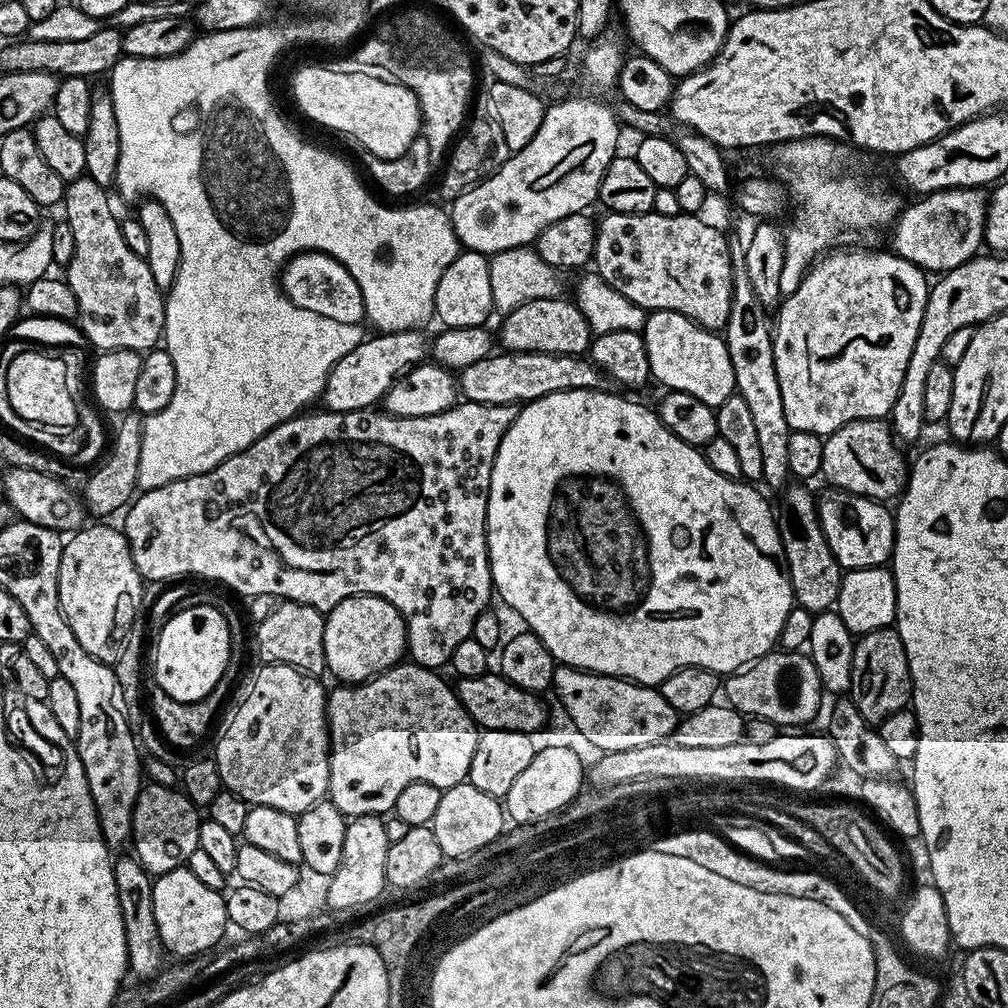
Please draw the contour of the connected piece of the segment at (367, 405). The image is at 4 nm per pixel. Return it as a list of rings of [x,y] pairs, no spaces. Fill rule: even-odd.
[[[409,330],[407,332],[380,332],[372,334],[369,338],[361,339],[350,354],[346,354],[330,370],[330,374],[324,379],[324,394],[322,404],[330,412],[363,412],[379,405],[384,396],[390,390],[390,386],[396,383],[409,368],[421,363],[426,356],[426,344],[424,348],[423,331]]]

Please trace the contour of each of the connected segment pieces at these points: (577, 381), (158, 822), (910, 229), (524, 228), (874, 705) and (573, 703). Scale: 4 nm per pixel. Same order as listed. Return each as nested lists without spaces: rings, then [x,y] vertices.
[[[497,351],[482,358],[482,362],[474,362],[474,366],[459,369],[458,388],[465,401],[474,404],[515,404],[523,405],[529,400],[537,400],[546,394],[569,392],[570,390],[600,390],[605,387],[606,377],[591,359],[584,356],[567,356],[566,354],[538,354],[537,352]]]
[[[149,783],[141,787],[132,815],[131,843],[136,844],[134,855],[140,865],[153,877],[187,865],[190,854],[198,848],[198,826],[202,819],[197,805],[175,787]]]
[[[947,188],[941,192],[932,192],[929,196],[913,199],[913,204],[903,209],[894,221],[891,251],[906,258],[911,264],[924,269],[925,273],[943,274],[962,266],[981,251],[984,241],[984,227],[988,217],[989,197],[979,188]]]
[[[574,96],[570,100],[560,100],[544,113],[542,126],[538,134],[522,146],[522,150],[511,153],[508,161],[479,184],[465,190],[450,204],[450,215],[454,234],[461,245],[470,252],[495,254],[511,248],[523,248],[535,241],[536,235],[550,222],[566,218],[566,214],[583,212],[597,203],[600,195],[600,183],[606,174],[606,166],[618,155],[616,143],[620,140],[622,125],[617,119],[613,105],[603,104],[600,100]]]
[[[895,627],[865,632],[855,641],[855,645],[850,699],[856,703],[868,724],[878,726],[890,718],[890,714],[905,711],[909,707],[912,676],[908,673],[906,650]]]
[[[557,667],[554,681],[554,693],[560,699],[562,707],[568,711],[572,724],[601,753],[621,752],[634,746],[650,746],[667,741],[676,730],[678,714],[666,698],[662,698],[659,687],[637,684],[618,676],[601,676],[598,672],[589,672],[583,668]]]

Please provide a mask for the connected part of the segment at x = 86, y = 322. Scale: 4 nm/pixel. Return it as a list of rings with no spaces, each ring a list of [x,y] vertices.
[[[87,174],[77,180],[67,181],[62,209],[63,219],[74,230],[74,258],[66,265],[66,279],[70,290],[74,290],[78,327],[88,339],[89,345],[100,352],[114,350],[134,350],[141,354],[157,347],[164,334],[164,301],[165,293],[154,282],[154,274],[150,274],[150,266],[143,256],[134,254],[130,246],[126,246],[126,238],[122,238],[120,220],[108,201],[109,189],[98,186],[94,178]]]

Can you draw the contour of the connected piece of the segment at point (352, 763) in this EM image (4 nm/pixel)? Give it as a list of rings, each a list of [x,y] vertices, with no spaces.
[[[401,662],[395,664],[393,668],[387,668],[385,672],[372,677],[371,680],[364,681],[363,684],[341,683],[339,686],[336,686],[340,688],[334,689],[333,692],[331,689],[327,693],[328,739],[330,741],[330,751],[328,753],[330,782],[328,783],[327,799],[331,800],[334,806],[338,806],[338,810],[345,818],[353,816],[380,816],[381,814],[391,813],[398,802],[398,794],[406,786],[410,786],[410,782],[430,782],[443,790],[445,788],[453,788],[467,781],[470,761],[474,759],[474,746],[478,742],[480,732],[478,731],[477,724],[470,718],[470,714],[466,714],[460,699],[456,697],[453,685],[451,683],[447,684],[440,675],[439,671],[423,668],[420,664]]]

